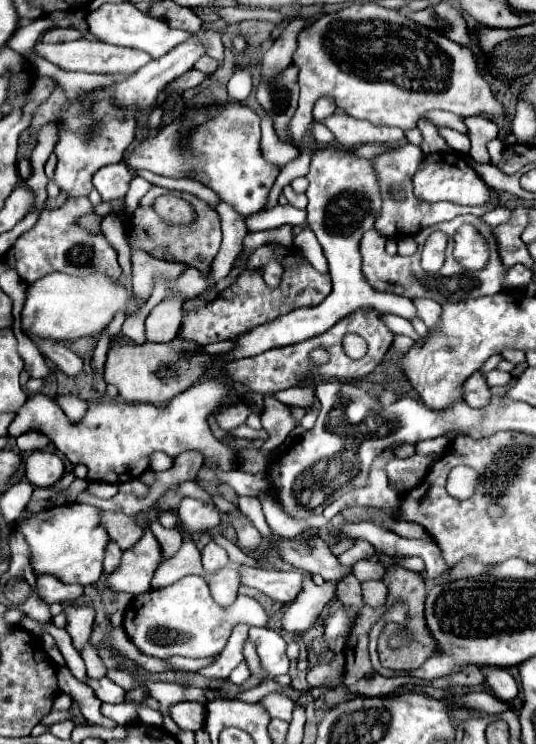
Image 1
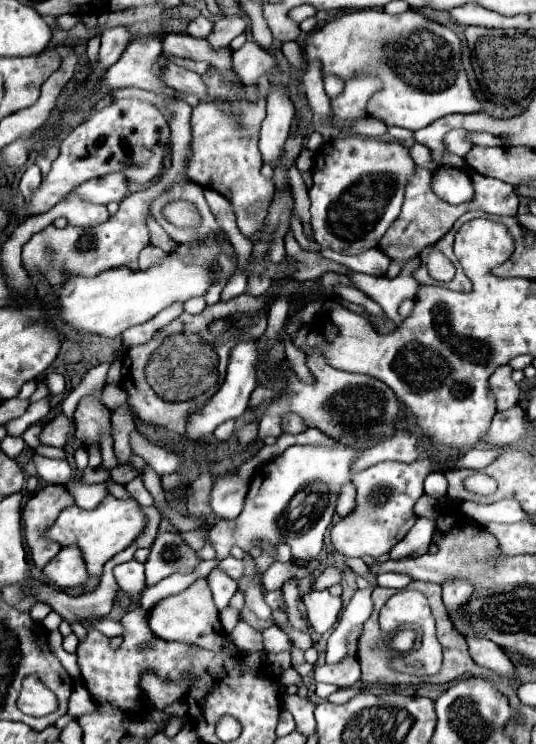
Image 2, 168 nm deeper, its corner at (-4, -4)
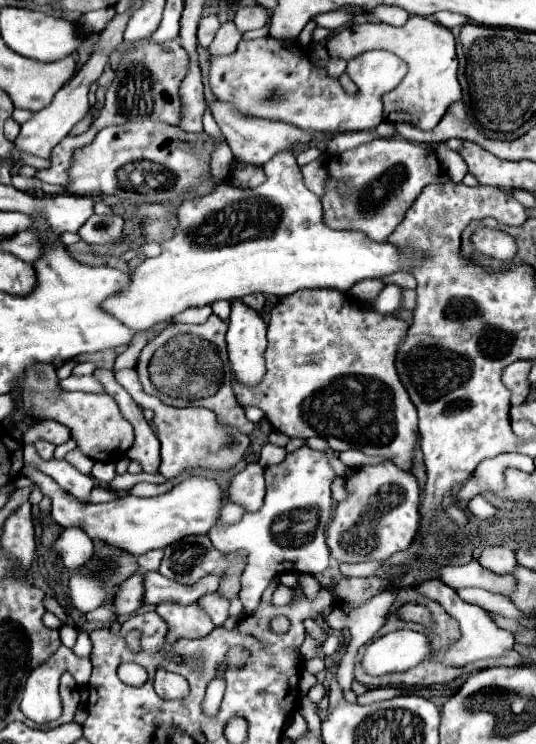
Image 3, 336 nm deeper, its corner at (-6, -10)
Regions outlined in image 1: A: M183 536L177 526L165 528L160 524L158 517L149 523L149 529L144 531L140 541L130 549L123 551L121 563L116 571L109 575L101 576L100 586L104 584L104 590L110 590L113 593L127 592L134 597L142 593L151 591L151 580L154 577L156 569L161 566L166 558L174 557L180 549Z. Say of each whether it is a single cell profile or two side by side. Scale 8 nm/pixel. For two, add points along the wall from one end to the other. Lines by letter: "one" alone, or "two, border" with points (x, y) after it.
A: two, border (149, 528), (158, 543), (166, 557)

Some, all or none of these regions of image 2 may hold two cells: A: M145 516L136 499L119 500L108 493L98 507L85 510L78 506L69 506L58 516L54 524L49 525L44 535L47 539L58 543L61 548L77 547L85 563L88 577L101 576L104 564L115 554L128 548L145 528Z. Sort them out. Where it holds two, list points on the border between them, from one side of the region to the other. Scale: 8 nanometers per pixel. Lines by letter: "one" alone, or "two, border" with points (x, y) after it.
A: one

